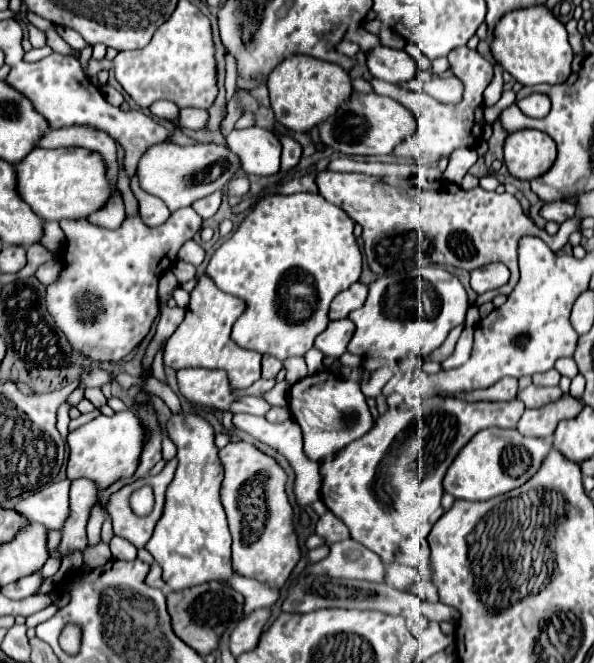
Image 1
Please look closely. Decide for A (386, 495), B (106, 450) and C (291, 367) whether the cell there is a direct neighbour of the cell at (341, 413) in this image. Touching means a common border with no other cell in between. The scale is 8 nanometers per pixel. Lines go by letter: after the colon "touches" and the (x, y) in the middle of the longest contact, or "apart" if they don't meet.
A: touches (349, 443)
B: apart
C: touches (299, 379)

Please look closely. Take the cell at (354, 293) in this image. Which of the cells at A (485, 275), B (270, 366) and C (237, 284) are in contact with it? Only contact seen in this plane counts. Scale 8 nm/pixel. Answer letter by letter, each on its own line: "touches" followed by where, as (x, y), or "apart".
A: apart
B: apart
C: touches (336, 295)

